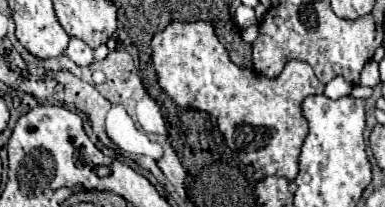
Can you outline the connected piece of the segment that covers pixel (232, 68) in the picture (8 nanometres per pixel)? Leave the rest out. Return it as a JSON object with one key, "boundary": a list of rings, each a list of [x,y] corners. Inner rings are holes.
{"boundary":[[[172,22],[164,32],[154,34],[152,62],[158,84],[178,106],[202,110],[216,118],[218,130],[240,162],[262,170],[266,176],[296,178],[300,148],[308,136],[302,100],[324,92],[324,84],[306,62],[288,62],[278,78],[268,80],[230,60],[212,22]]]}

